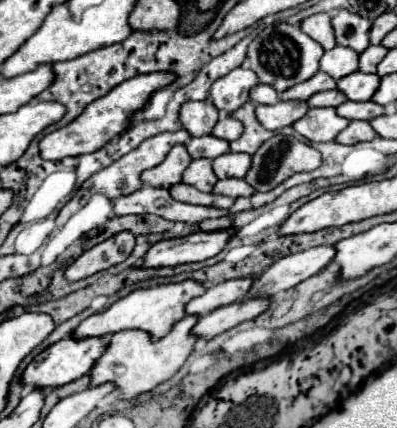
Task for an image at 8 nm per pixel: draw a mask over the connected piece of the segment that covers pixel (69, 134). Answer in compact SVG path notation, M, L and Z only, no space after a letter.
M151 72L151 76L135 76L135 78L119 84L119 88L113 88L107 96L101 96L99 100L91 102L85 108L85 112L79 118L75 118L71 124L45 134L39 142L41 158L43 160L63 160L67 156L81 156L81 154L99 150L109 140L123 134L129 128L131 116L135 112L143 110L151 98L151 94L169 86L171 80L175 80L175 76L171 76L171 72Z

